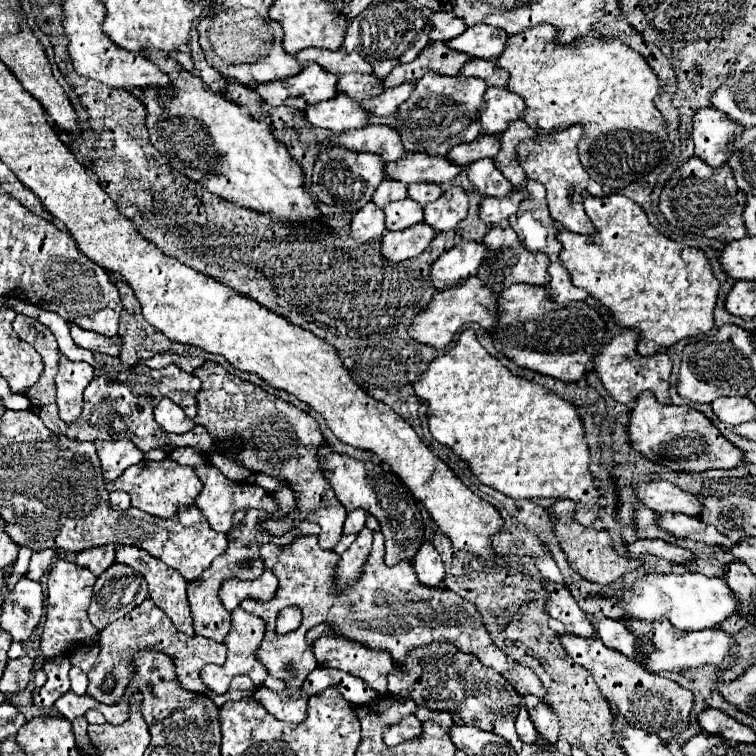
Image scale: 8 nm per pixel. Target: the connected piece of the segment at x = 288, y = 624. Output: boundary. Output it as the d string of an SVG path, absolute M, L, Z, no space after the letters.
M288 606L282 610L282 632L278 634L286 634L286 632L292 632L300 626L300 620L302 620L302 612L296 608L296 606Z

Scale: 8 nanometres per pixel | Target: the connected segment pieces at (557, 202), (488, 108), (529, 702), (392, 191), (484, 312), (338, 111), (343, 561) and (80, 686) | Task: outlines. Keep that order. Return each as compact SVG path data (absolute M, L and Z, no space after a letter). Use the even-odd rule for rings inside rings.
M574 124L560 132L540 134L534 140L520 142L520 146L516 148L516 154L520 158L520 166L526 170L526 176L534 178L536 182L546 186L546 204L548 204L548 210L550 210L550 216L554 218L554 222L562 224L562 228L566 228L570 232L592 236L594 226L584 212L580 192L584 190L584 184L594 184L594 186L598 186L598 184L592 182L592 178L588 176L588 172L582 168L582 164L578 160L576 146L582 138L582 132L584 132L584 126Z
M488 88L484 94L480 116L482 134L494 134L494 136L502 134L510 122L522 116L524 108L526 104L518 94L506 88Z
M526 696L524 704L528 708L530 720L532 720L536 732L540 734L540 738L548 744L556 744L560 724L558 724L558 716L554 714L554 710L548 704L540 702L536 696Z
M382 180L382 184L376 188L374 196L372 196L372 202L382 208L384 204L388 202L394 202L394 200L404 200L408 194L406 194L406 184L402 182L396 182L396 180Z
M476 276L468 278L462 286L456 286L456 288L450 288L450 290L442 290L438 292L436 296L432 296L428 308L424 308L422 312L418 312L410 326L408 326L408 336L424 346L432 346L432 348L446 348L450 344L450 340L454 338L456 330L462 326L462 324L468 324L468 322L476 322L480 324L482 328L490 330L498 318L498 308L496 308L496 300L498 300L498 294L492 294L486 286L482 286L478 282Z
M338 94L332 100L308 106L302 110L302 114L316 128L326 128L336 134L352 128L362 128L368 124L368 118L370 118L370 114L364 112L356 100L350 100L344 94Z
M364 528L356 540L352 542L352 546L340 556L340 562L334 570L334 578L336 578L336 584L338 586L350 586L356 582L358 574L362 572L366 560L368 560L368 554L372 550L372 532L368 528Z
M72 666L70 668L70 672L68 672L68 676L70 676L70 690L74 692L74 694L78 694L78 696L82 696L82 694L86 694L86 686L88 686L88 678L86 678L86 674L80 670L80 668L76 668L76 666Z

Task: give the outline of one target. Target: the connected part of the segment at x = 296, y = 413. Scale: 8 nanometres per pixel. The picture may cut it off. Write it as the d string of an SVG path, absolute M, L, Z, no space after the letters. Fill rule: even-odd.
M204 362L192 374L202 380L202 390L198 394L198 416L194 422L204 426L214 444L222 444L222 448L230 448L232 438L242 438L240 446L234 446L234 456L238 456L238 460L242 460L242 464L246 464L246 468L250 468L254 474L266 474L288 484L288 488L294 490L294 496L298 496L298 510L284 518L262 521L262 530L266 530L270 536L282 536L292 530L296 522L312 520L322 528L318 536L320 546L332 550L342 538L346 510L330 488L326 476L322 476L318 448L326 444L326 438L322 436L318 422L294 404L228 374L216 362Z

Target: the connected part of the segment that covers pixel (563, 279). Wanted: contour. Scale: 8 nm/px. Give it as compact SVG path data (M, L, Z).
M560 262L550 264L548 268L550 274L550 284L548 284L548 294L552 300L556 302L574 302L574 300L586 300L588 294L582 288L572 286L570 282L570 274L566 272L566 268Z

